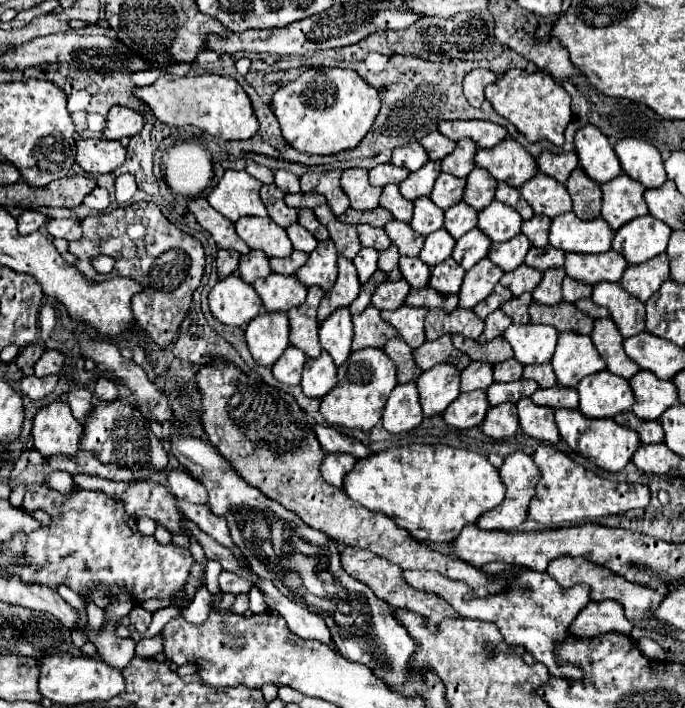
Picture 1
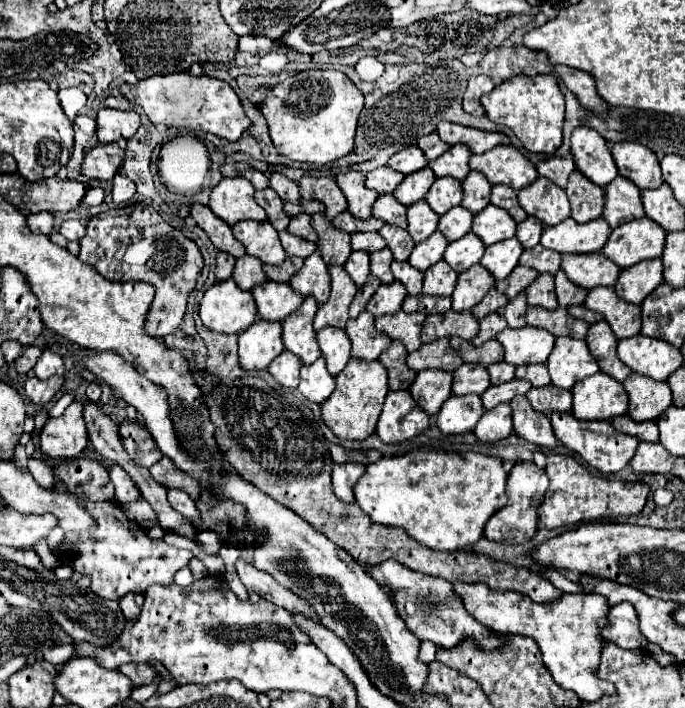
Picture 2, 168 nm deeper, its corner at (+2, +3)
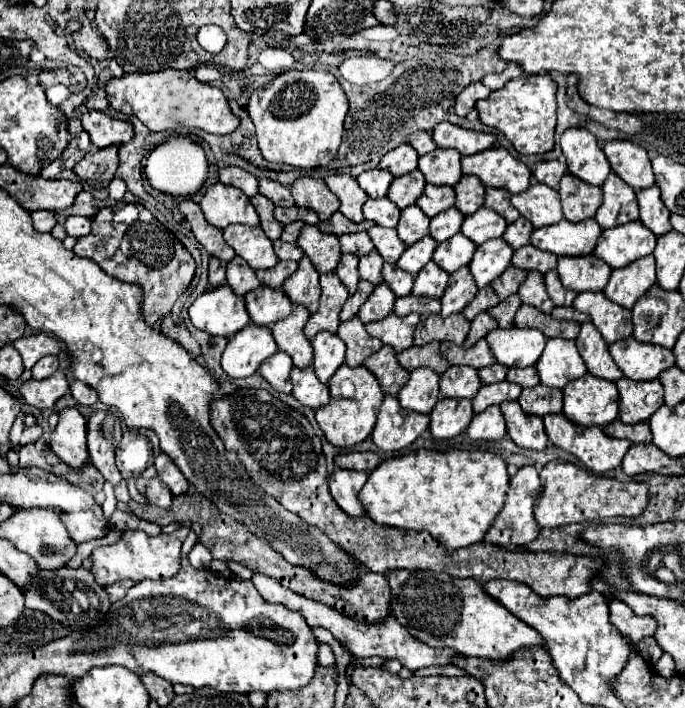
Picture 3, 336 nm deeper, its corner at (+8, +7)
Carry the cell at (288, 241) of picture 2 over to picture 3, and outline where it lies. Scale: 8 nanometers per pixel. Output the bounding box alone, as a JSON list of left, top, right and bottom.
[274,241,304,261]

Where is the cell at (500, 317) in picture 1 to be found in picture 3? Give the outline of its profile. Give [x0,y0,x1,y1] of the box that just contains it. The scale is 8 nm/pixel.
[464,313,498,347]

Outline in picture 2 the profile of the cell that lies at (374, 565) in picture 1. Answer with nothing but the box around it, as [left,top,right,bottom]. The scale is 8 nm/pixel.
[366,561,502,649]

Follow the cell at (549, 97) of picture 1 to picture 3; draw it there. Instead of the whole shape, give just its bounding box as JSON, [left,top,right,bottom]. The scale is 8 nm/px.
[476,73,556,155]

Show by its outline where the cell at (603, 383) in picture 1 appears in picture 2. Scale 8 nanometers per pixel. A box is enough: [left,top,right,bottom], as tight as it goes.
[572,371,628,421]

